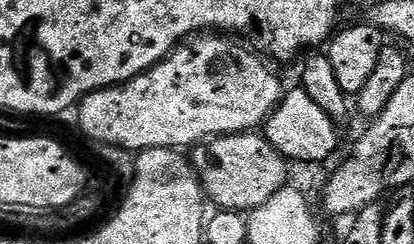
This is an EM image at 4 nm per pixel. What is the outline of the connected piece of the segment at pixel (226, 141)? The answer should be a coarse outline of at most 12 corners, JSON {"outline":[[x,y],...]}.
{"outline":[[262,133],[193,148],[207,200],[254,211],[288,183]]}

